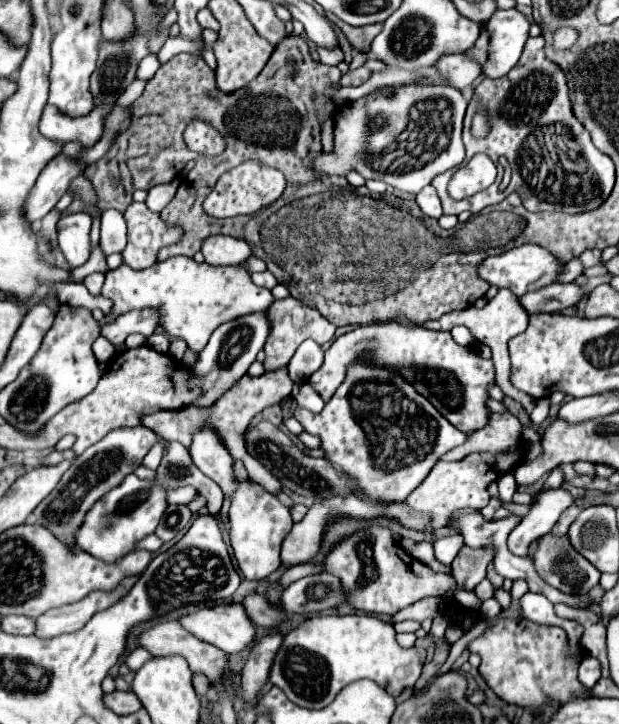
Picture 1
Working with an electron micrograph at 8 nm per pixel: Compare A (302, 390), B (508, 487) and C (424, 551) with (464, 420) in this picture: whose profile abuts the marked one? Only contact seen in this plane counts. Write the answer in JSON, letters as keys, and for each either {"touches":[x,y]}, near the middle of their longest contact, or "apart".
{"A":{"touches":[316,390]},"B":"apart","C":"apart"}

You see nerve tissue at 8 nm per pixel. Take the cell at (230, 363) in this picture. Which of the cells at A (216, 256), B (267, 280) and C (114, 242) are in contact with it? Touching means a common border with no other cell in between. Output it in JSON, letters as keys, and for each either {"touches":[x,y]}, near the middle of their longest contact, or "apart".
{"A":"apart","B":"apart","C":"apart"}

